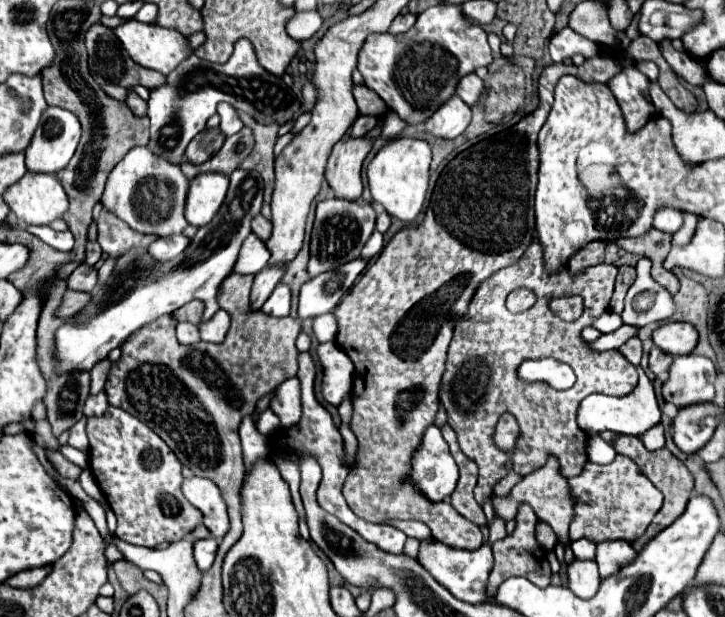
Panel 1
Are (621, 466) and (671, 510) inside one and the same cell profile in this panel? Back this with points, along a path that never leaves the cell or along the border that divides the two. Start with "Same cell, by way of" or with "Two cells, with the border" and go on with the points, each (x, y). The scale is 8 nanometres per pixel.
Two cells, with the border (617, 454), (629, 457), (638, 465), (642, 473), (663, 493), (662, 508), (656, 513), (646, 532), (631, 542)

